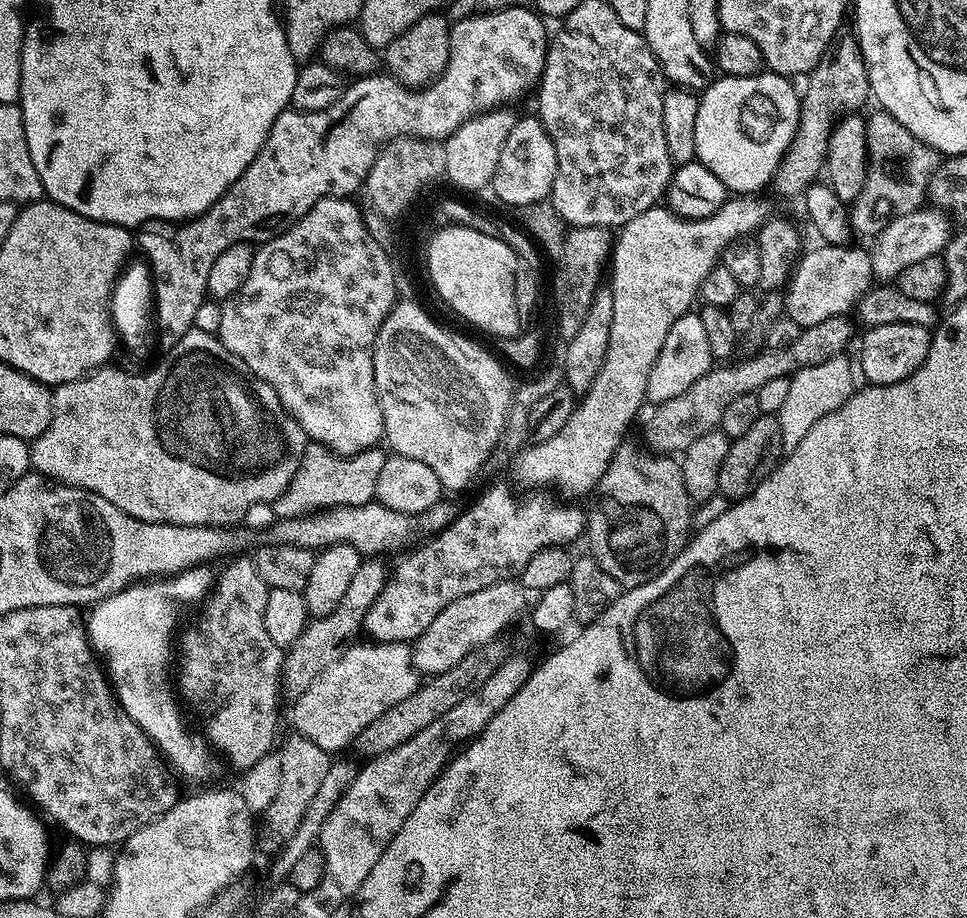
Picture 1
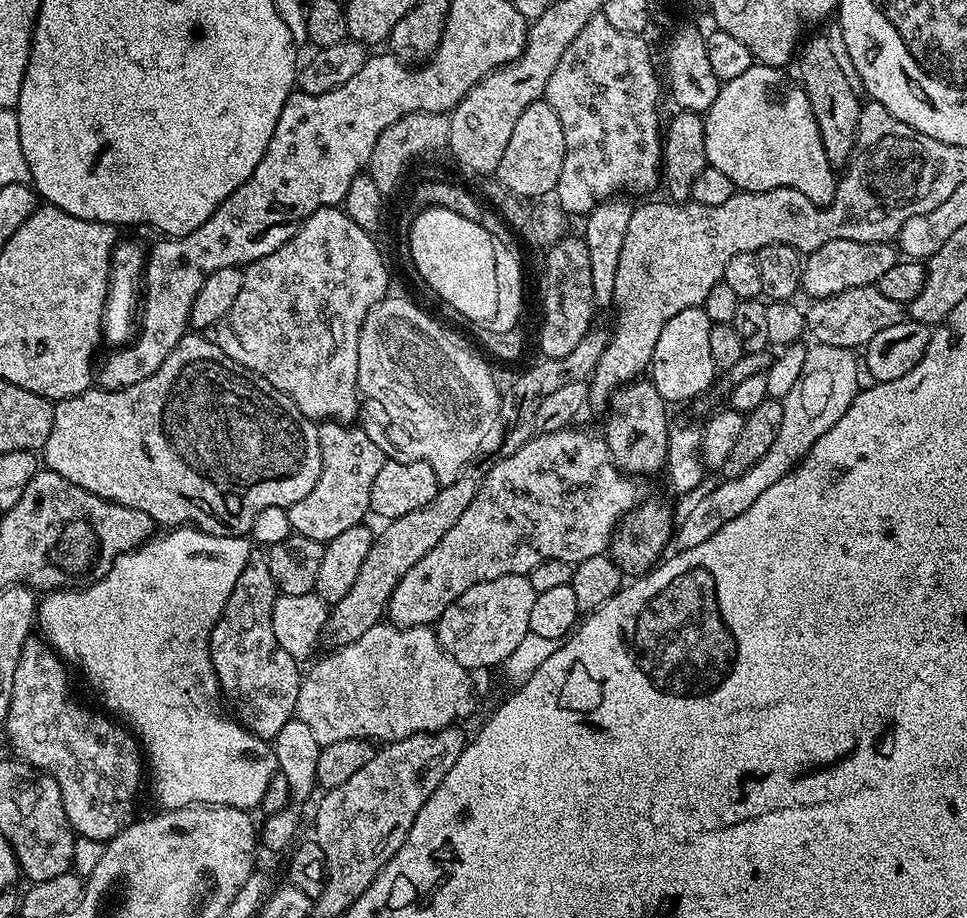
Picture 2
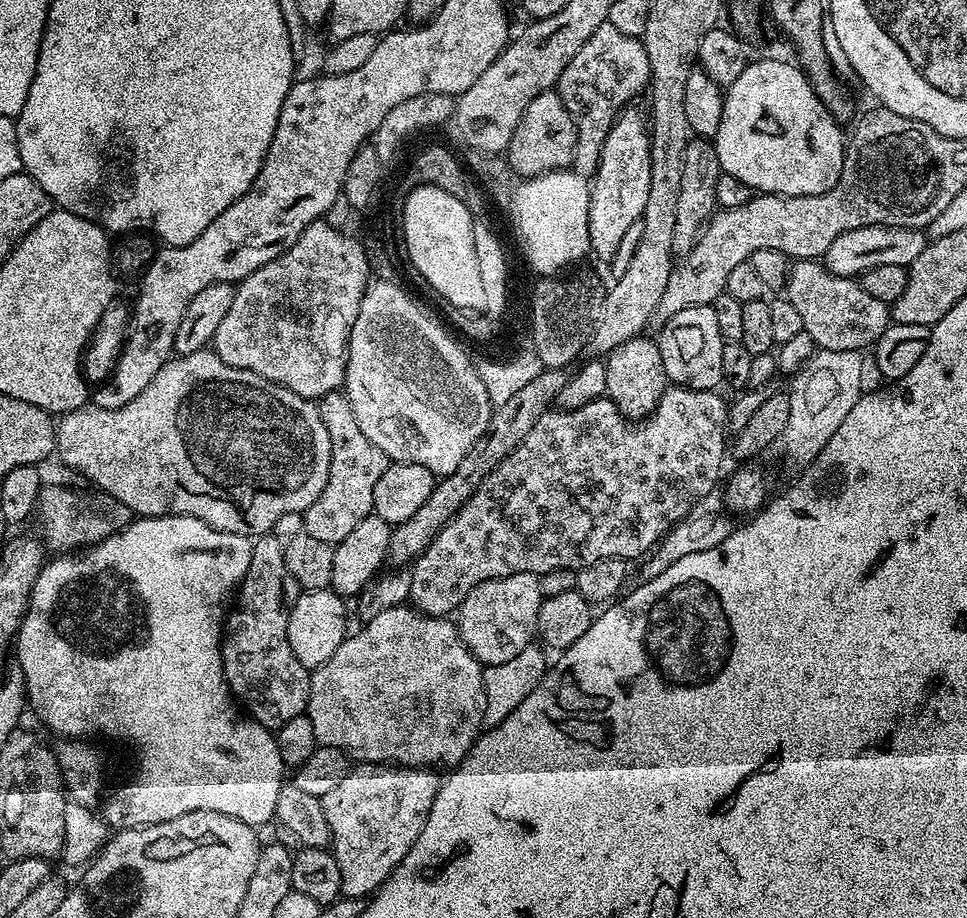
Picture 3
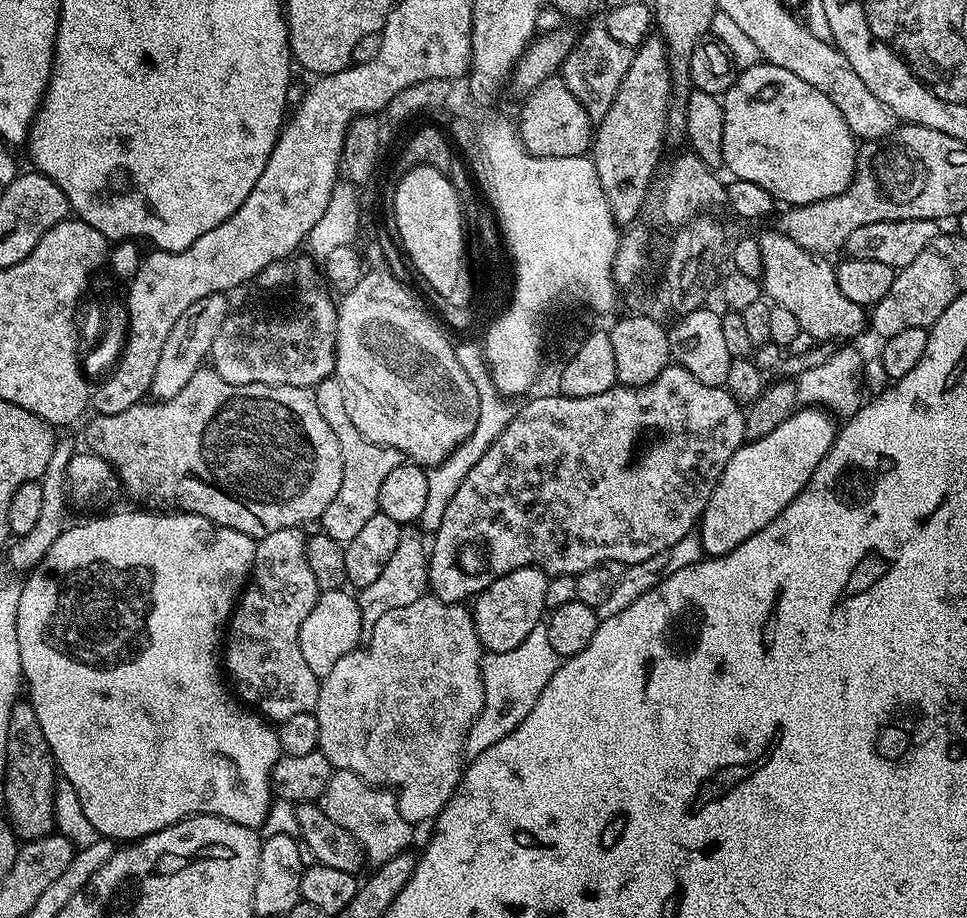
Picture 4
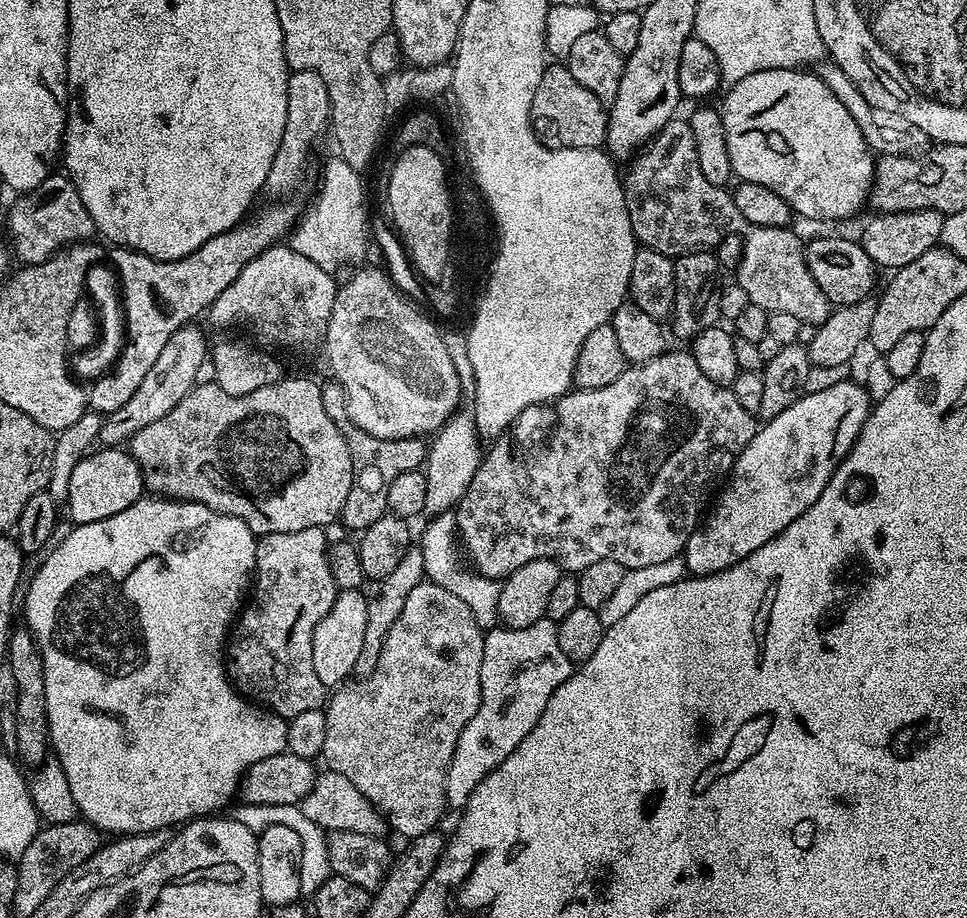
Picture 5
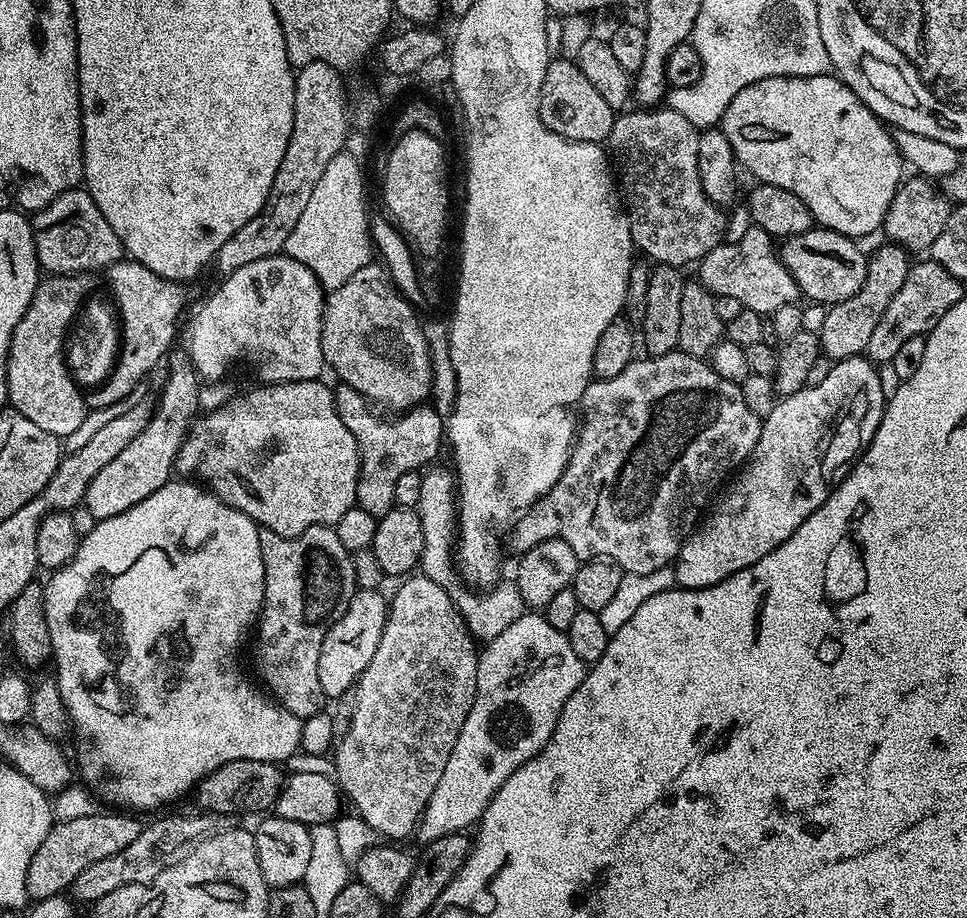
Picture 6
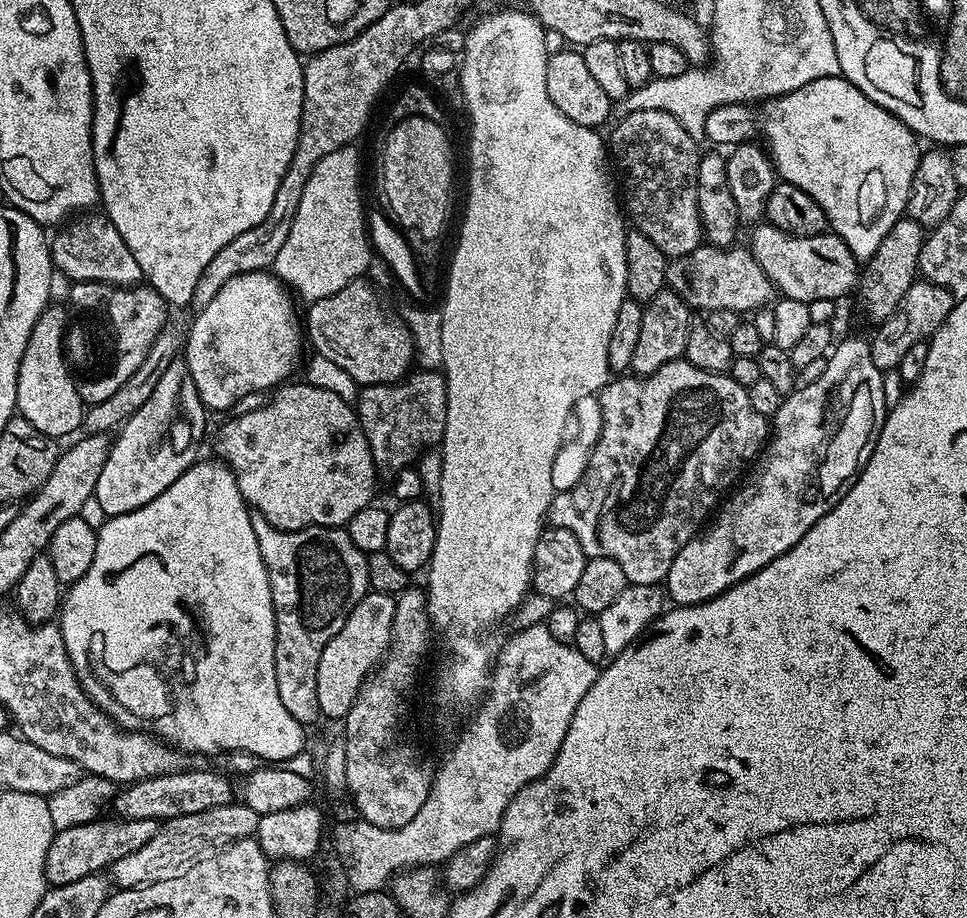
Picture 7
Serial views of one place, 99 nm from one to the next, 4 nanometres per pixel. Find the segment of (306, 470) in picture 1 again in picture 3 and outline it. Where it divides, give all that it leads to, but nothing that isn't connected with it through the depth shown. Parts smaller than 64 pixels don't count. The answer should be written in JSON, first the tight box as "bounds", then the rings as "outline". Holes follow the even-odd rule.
{"bounds":[303,391,390,546],"outline":[[[343,391],[320,397],[318,407],[322,426],[326,426],[326,434],[330,434],[330,474],[322,494],[318,494],[318,498],[303,512],[303,535],[335,546],[350,534],[350,530],[354,530],[354,526],[358,526],[358,522],[373,515],[374,486],[390,461],[387,454],[362,434],[362,426],[358,426],[358,418],[354,418],[354,410]]]}

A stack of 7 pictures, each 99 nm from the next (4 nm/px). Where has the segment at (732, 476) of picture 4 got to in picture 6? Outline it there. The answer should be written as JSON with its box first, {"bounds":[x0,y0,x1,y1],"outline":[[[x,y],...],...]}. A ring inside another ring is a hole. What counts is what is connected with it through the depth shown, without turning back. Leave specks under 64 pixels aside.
{"bounds":[674,355,886,588],"outline":[[[863,355],[838,360],[821,385],[810,385],[777,399],[774,410],[763,417],[760,437],[752,455],[735,479],[723,489],[724,497],[715,501],[716,509],[714,504],[680,547],[674,561],[679,587],[709,588],[730,578],[730,574],[738,574],[738,570],[754,566],[758,558],[766,558],[770,550],[782,546],[782,542],[786,542],[786,538],[790,538],[790,534],[794,534],[794,530],[798,530],[798,526],[802,526],[802,522],[806,522],[806,518],[826,502],[837,479],[836,471],[847,469],[874,438],[874,430],[878,430],[886,397],[882,394],[877,369],[877,365]]]}

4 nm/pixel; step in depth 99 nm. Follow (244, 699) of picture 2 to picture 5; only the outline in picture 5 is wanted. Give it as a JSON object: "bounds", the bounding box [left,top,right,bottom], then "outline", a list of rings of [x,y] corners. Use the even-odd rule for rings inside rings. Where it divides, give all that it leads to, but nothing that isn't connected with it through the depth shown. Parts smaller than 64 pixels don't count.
{"bounds":[226,528,338,718],"outline":[[[307,528],[290,534],[266,534],[257,539],[254,587],[226,641],[226,671],[236,691],[285,718],[324,708],[326,704],[326,689],[318,682],[314,670],[314,630],[330,614],[338,589],[328,560],[330,540],[324,534],[324,528]]]}

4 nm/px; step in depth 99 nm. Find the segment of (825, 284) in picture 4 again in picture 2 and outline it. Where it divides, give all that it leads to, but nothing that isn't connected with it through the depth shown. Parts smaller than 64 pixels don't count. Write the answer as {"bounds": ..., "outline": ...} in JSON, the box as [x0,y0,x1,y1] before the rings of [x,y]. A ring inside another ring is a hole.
{"bounds":[806,284,906,349],"outline":[[[867,284],[846,290],[842,294],[827,296],[821,300],[813,299],[806,308],[806,328],[812,332],[812,340],[826,346],[863,349],[874,338],[886,330],[886,326],[898,326],[906,318],[905,305],[894,302],[878,286]]]}

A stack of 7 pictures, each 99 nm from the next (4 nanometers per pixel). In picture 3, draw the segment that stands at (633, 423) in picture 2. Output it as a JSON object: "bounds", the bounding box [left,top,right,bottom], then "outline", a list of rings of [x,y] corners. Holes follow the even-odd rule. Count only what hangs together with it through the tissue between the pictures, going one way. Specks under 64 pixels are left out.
{"bounds":[605,336,668,422],"outline":[[[647,336],[628,339],[626,342],[609,352],[605,364],[607,399],[618,406],[625,420],[635,422],[645,419],[658,406],[662,394],[668,387],[668,379],[662,367],[660,346]]]}

